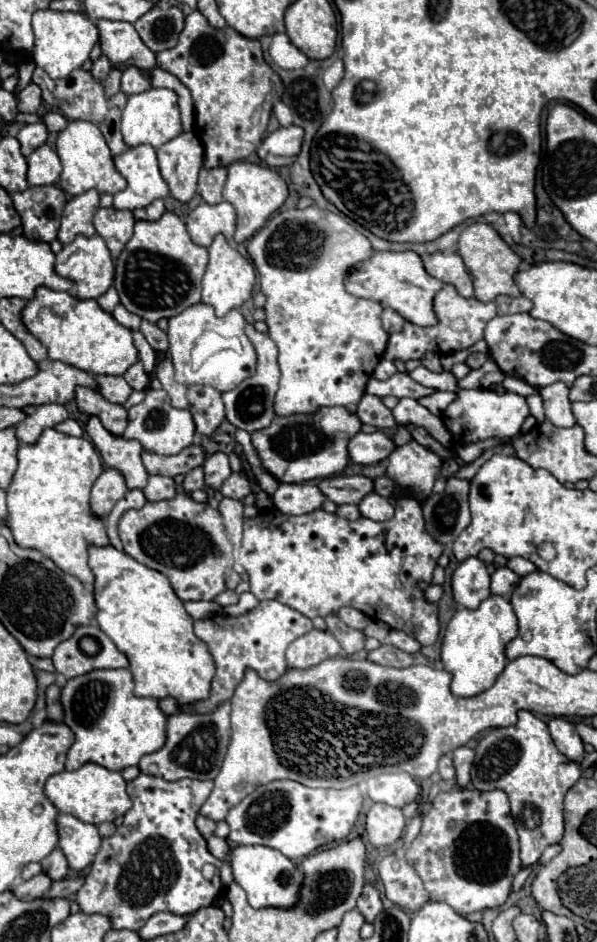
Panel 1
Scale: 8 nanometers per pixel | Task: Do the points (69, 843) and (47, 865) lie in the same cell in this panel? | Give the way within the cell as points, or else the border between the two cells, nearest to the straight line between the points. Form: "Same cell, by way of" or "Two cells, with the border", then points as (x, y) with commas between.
Two cells, with the border (57, 847), (60, 847), (60, 850), (62, 850), (64, 856), (66, 857), (66, 860), (68, 861), (70, 874)

